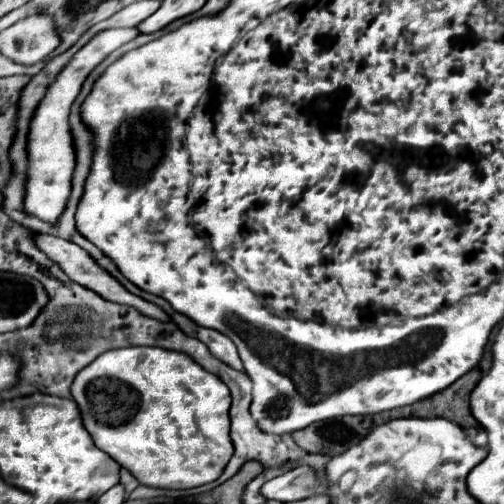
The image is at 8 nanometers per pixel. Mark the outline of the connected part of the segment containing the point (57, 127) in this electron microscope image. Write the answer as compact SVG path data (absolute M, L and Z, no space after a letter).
M113 28L99 32L93 36L79 52L73 54L69 64L57 74L57 80L49 84L45 96L41 98L41 104L37 106L37 112L33 114L33 120L29 122L29 164L27 164L27 182L25 182L25 210L45 222L57 222L61 212L65 210L67 198L71 194L71 176L75 168L75 148L73 148L73 136L69 132L69 108L73 100L77 98L81 84L89 76L89 72L115 48L127 44L137 36L137 28Z

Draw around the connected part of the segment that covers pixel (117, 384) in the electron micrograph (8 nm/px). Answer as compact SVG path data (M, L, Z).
M151 346L103 352L75 376L71 396L97 448L109 454L121 468L127 468L143 486L171 490L203 486L217 480L229 456L233 456L233 442L229 438L229 388L225 388L217 376L205 372L191 356L183 356L181 352Z

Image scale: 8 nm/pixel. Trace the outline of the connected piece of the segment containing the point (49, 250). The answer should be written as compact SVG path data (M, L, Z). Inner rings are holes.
M33 232L33 240L35 240L35 244L39 246L41 252L45 252L55 264L61 266L61 270L63 270L73 282L81 284L83 288L89 288L89 290L97 292L101 298L105 298L105 300L109 300L109 302L133 306L133 308L139 310L143 316L149 316L149 318L155 318L155 320L169 320L169 316L167 316L161 308L157 308L155 304L151 304L151 302L147 302L147 300L143 300L143 298L139 298L139 296L129 294L113 276L109 276L103 268L99 268L99 266L95 264L95 260L93 260L83 248L77 248L77 244L73 244L73 242L69 242L69 240L61 240L61 238L57 238L57 236L37 234L37 232Z

